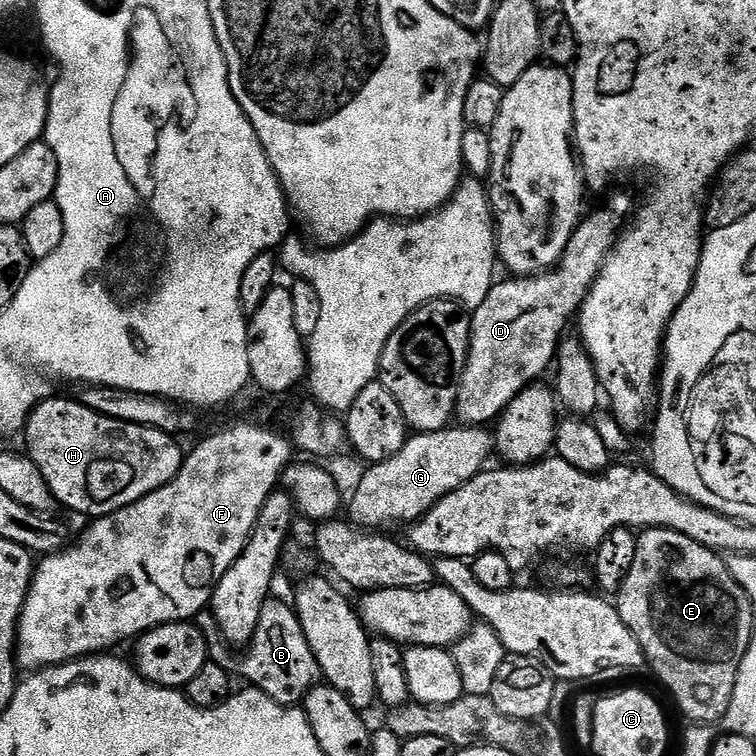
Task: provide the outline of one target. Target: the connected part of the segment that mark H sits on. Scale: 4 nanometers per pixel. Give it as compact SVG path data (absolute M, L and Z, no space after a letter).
M76 398L44 400L41 404L39 401L28 415L22 439L28 443L26 455L32 459L34 466L38 466L38 470L42 470L42 478L46 478L46 486L50 486L57 505L65 504L70 511L81 512L87 518L108 516L166 486L183 468L186 455L175 435L150 426L106 418Z

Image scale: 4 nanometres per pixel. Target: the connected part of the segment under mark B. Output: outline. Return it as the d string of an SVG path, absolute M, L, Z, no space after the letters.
M275 598L265 600L256 633L246 645L246 651L248 653L240 664L241 674L248 679L247 683L251 687L266 694L274 702L289 706L299 705L309 689L321 683L320 667L310 650L310 642L306 642L306 634L291 603L283 604Z

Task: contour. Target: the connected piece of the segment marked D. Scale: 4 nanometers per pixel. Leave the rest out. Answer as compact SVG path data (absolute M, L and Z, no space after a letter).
M622 194L616 195L610 202L612 210L604 208L581 219L574 234L567 243L566 250L559 263L547 272L533 276L509 277L493 283L486 302L471 313L472 329L470 330L470 346L464 373L460 379L460 389L456 399L455 419L464 426L488 426L499 417L504 407L525 388L529 387L544 371L553 367L561 347L560 335L568 324L568 319L575 317L580 311L585 297L588 296L593 282L600 273L609 254L615 249L620 229L623 227L622 216L629 215L632 205Z

